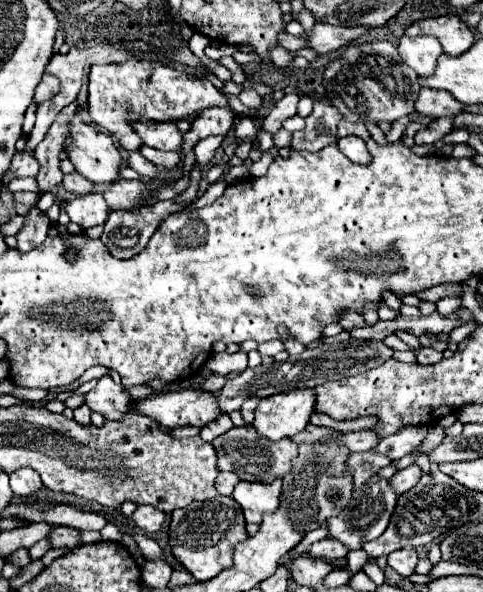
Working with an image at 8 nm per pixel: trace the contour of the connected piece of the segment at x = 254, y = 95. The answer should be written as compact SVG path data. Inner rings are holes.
M244 88L238 96L240 96L242 104L246 104L248 108L260 108L262 106L262 96L252 88Z

